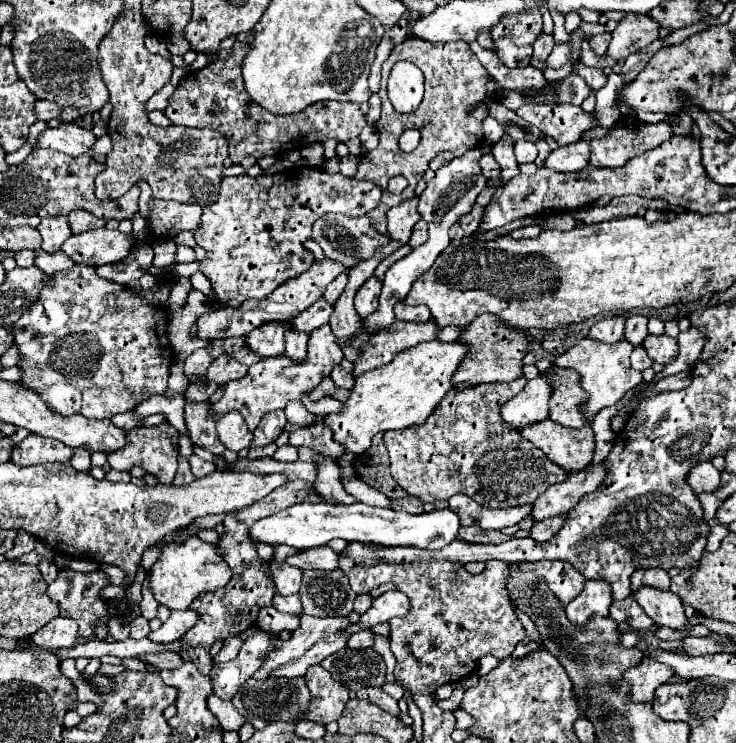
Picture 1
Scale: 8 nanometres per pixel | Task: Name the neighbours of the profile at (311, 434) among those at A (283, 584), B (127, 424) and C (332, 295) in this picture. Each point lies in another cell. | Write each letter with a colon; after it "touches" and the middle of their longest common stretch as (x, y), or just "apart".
A: apart
B: apart
C: apart

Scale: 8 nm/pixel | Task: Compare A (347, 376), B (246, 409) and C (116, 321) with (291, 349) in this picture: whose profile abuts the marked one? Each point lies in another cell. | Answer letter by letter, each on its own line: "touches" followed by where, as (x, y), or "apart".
A: apart
B: touches (304, 355)
C: apart

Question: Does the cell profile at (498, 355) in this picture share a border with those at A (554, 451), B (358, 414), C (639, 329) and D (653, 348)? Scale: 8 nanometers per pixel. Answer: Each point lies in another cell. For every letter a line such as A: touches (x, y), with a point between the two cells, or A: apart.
A: apart
B: touches (460, 361)
C: apart
D: apart

